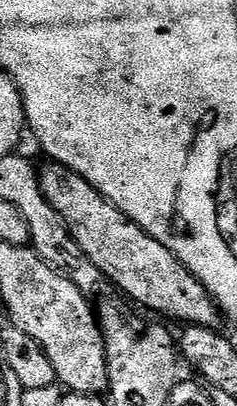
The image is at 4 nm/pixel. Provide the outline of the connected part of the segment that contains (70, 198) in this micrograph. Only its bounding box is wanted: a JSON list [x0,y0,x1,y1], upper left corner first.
[40,163,220,329]

